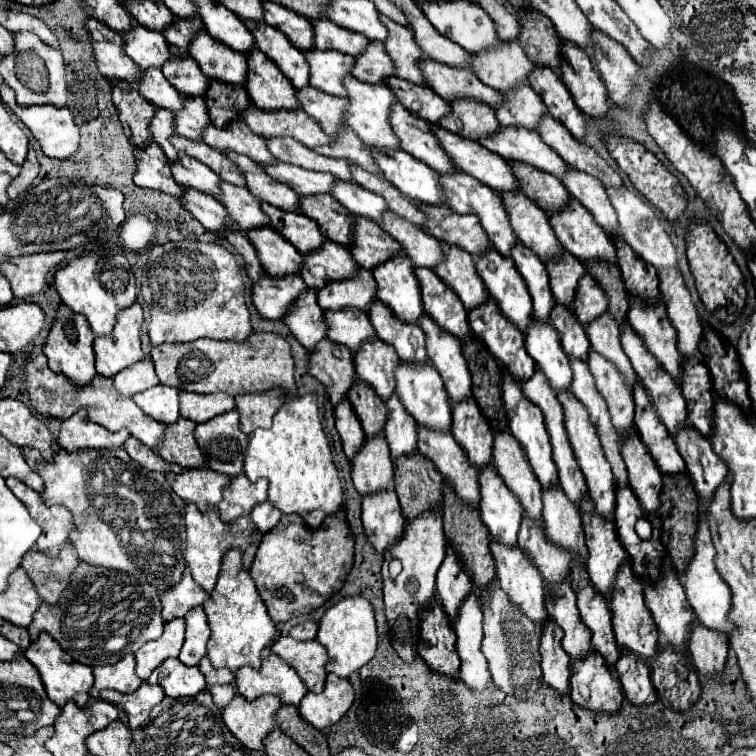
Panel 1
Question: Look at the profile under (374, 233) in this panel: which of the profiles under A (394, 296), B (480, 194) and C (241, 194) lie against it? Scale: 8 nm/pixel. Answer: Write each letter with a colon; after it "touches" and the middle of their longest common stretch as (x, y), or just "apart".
A: touches (388, 260)
B: apart
C: apart

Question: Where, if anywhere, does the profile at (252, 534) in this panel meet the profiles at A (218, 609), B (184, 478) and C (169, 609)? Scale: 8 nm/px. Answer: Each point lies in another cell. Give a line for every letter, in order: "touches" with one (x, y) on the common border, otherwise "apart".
A: touches (221, 560)
B: touches (198, 507)
C: touches (196, 581)

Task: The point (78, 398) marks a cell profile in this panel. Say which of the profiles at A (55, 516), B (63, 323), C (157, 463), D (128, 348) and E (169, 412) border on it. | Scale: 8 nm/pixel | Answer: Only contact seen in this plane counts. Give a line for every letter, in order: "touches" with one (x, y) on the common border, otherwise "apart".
A: apart
B: touches (62, 373)
C: touches (143, 444)
D: touches (103, 376)
E: touches (146, 413)

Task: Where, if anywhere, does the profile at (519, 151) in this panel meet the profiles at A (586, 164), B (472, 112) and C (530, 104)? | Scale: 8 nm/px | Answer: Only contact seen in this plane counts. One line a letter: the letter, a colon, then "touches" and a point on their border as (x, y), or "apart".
A: touches (550, 147)
B: touches (489, 134)
C: touches (519, 126)

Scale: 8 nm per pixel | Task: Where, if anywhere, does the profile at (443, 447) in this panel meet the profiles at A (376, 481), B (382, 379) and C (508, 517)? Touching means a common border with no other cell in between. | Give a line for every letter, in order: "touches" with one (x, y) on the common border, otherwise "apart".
A: apart
B: apart
C: touches (479, 488)

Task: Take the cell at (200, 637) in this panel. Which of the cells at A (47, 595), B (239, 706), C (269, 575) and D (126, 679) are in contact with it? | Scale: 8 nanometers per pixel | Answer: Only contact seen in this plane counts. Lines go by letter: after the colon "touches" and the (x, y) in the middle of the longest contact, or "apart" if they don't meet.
A: apart
B: apart
C: apart
D: apart

